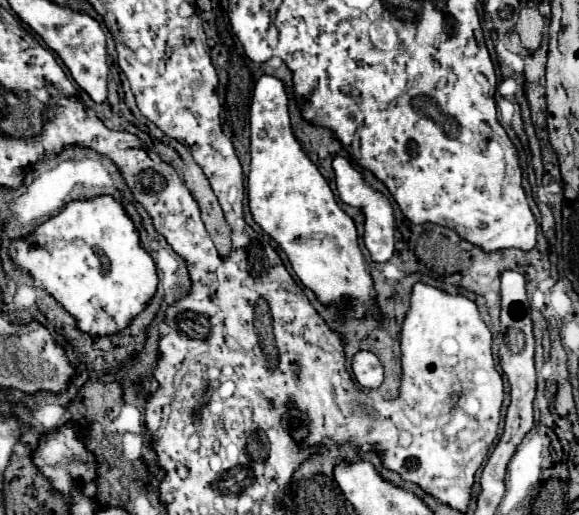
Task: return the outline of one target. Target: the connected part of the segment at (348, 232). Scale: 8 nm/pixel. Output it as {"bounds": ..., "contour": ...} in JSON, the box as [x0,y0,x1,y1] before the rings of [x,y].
{"bounds":[249,75,381,321],"contour":[[[261,75],[253,91],[251,103],[251,171],[249,171],[249,211],[255,223],[277,241],[277,245],[285,251],[291,261],[293,271],[301,279],[305,287],[309,287],[319,303],[325,307],[335,307],[347,319],[377,319],[381,321],[381,311],[377,305],[377,291],[373,279],[369,275],[365,257],[359,249],[357,229],[353,219],[337,205],[327,181],[319,173],[319,169],[309,161],[309,157],[301,151],[291,125],[289,125],[289,111],[287,111],[287,95],[281,79],[273,75]]]}

